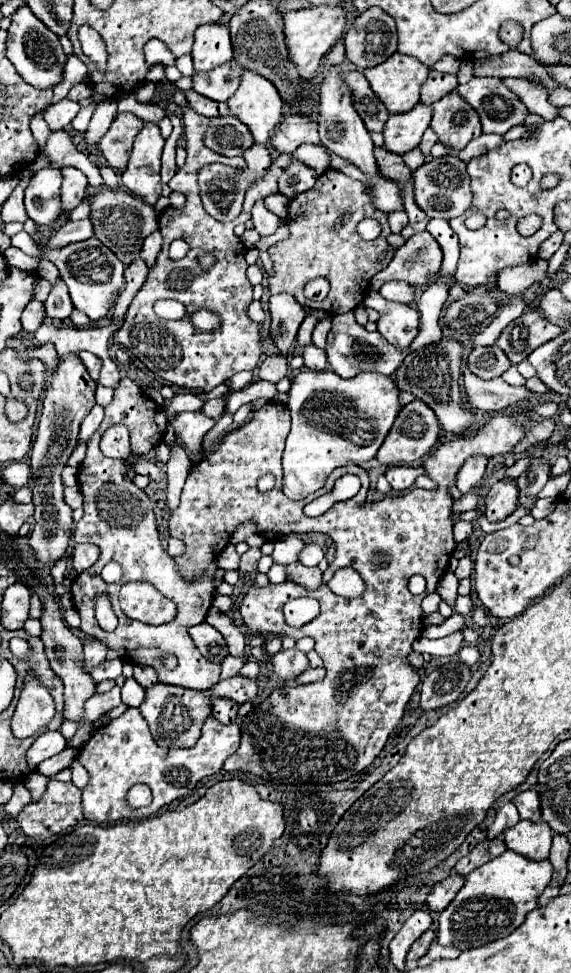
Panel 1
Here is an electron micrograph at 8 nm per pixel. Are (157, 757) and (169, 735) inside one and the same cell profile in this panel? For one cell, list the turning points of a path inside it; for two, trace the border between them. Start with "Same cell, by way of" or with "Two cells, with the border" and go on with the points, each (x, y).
Two cells, with the border (139, 708), (143, 718), (148, 722), (153, 740), (161, 748), (168, 749), (189, 749), (195, 746), (201, 737), (203, 724), (212, 717)

